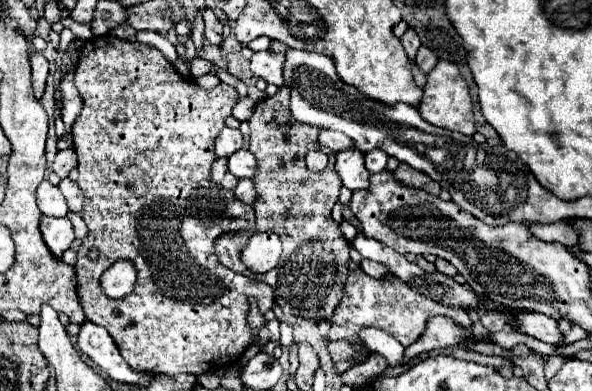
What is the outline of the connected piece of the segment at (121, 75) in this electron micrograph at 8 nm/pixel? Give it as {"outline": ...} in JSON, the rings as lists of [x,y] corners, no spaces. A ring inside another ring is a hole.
{"outline":[[[114,35],[84,41],[74,85],[84,99],[84,111],[72,127],[72,137],[80,173],[76,183],[84,191],[82,217],[88,225],[88,235],[82,239],[76,253],[78,295],[86,319],[108,329],[122,357],[136,371],[154,375],[202,375],[216,373],[216,369],[236,363],[246,343],[250,343],[250,331],[246,331],[250,297],[256,299],[262,313],[274,305],[274,289],[270,285],[252,281],[220,265],[214,255],[214,239],[218,235],[254,229],[256,225],[252,205],[242,203],[232,191],[210,181],[210,167],[216,159],[214,139],[240,99],[238,91],[226,83],[206,91],[192,81],[182,81],[156,47],[138,41],[132,43]],[[92,247],[100,253],[96,261],[88,261],[88,251]],[[114,259],[132,259],[138,271],[134,291],[122,299],[108,299],[98,281]]]}

